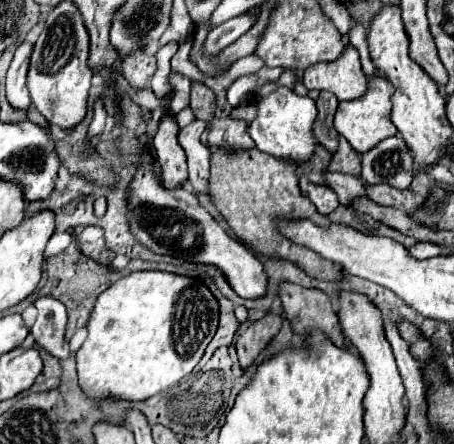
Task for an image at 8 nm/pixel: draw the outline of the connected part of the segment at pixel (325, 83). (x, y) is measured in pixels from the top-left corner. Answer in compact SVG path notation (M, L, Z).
M347 44L343 54L335 62L319 62L309 66L303 74L307 90L327 90L339 100L355 100L365 94L365 74L359 64L359 52Z

